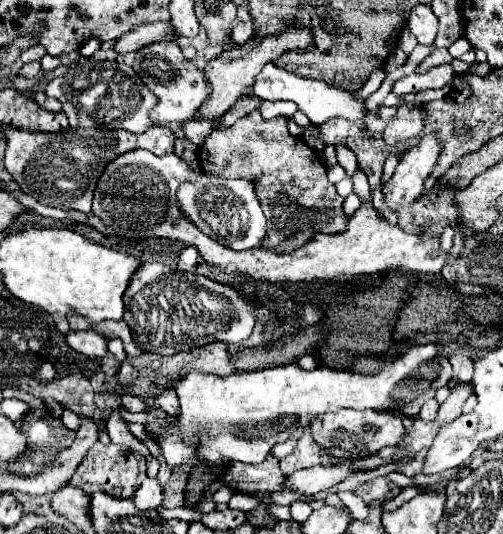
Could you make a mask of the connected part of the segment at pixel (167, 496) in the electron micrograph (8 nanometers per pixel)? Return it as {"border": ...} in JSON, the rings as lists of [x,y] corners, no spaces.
{"border":[[[180,466],[172,472],[172,478],[164,486],[164,500],[162,500],[164,508],[180,508],[186,504],[184,488],[186,488],[188,474],[190,474],[188,470],[190,470],[190,466]]]}

